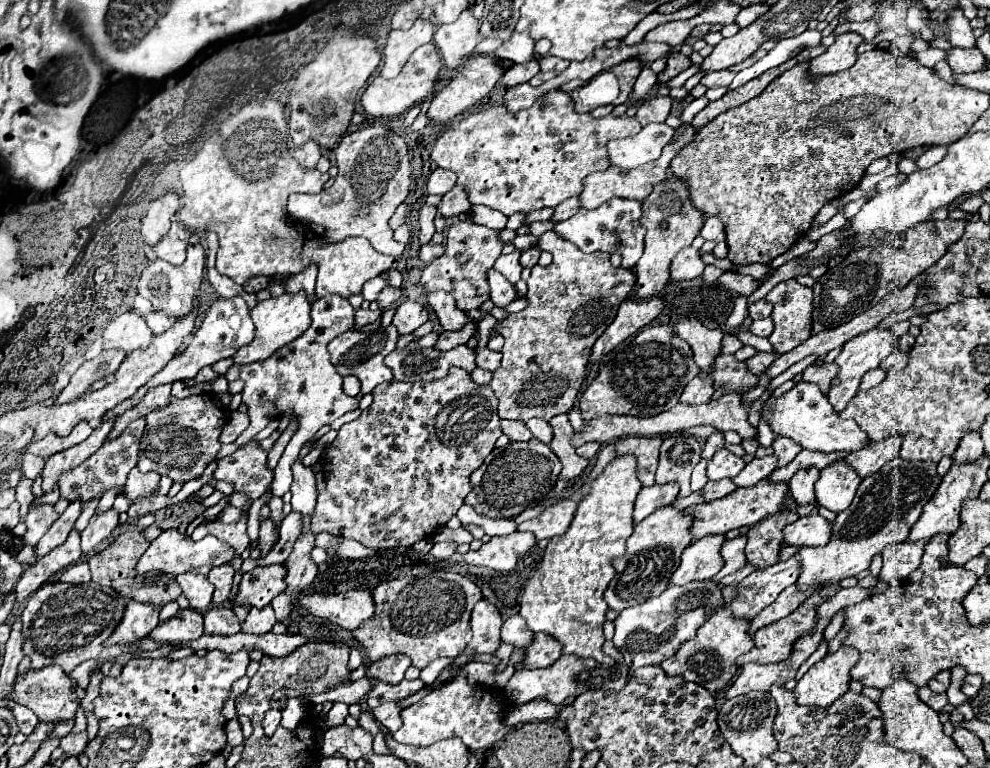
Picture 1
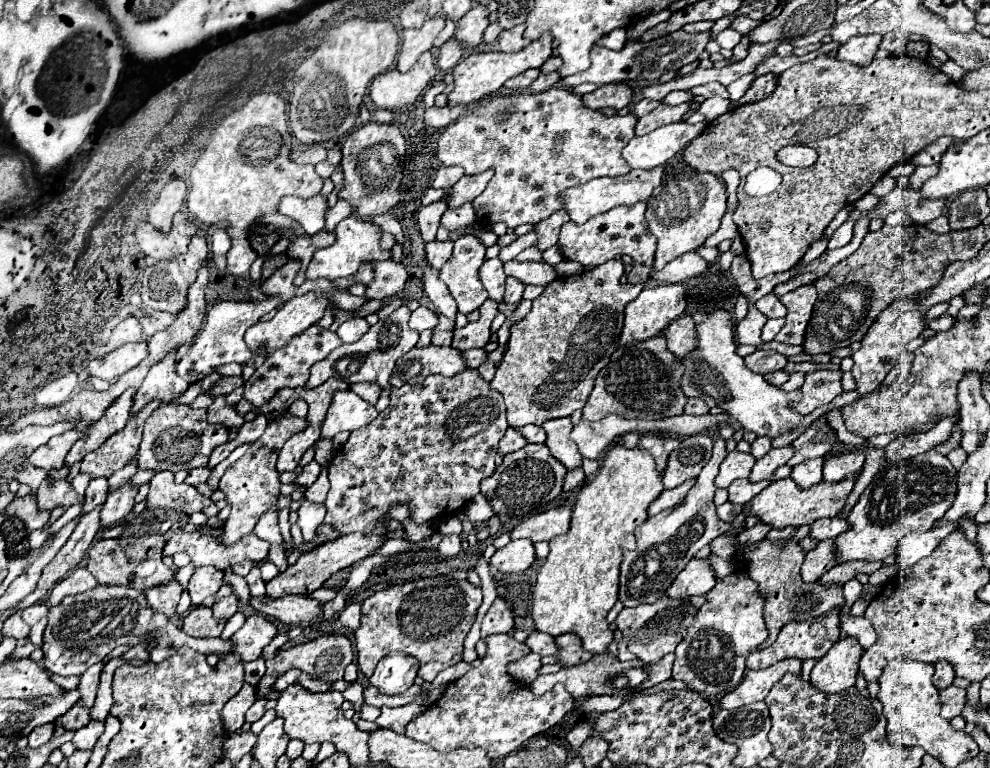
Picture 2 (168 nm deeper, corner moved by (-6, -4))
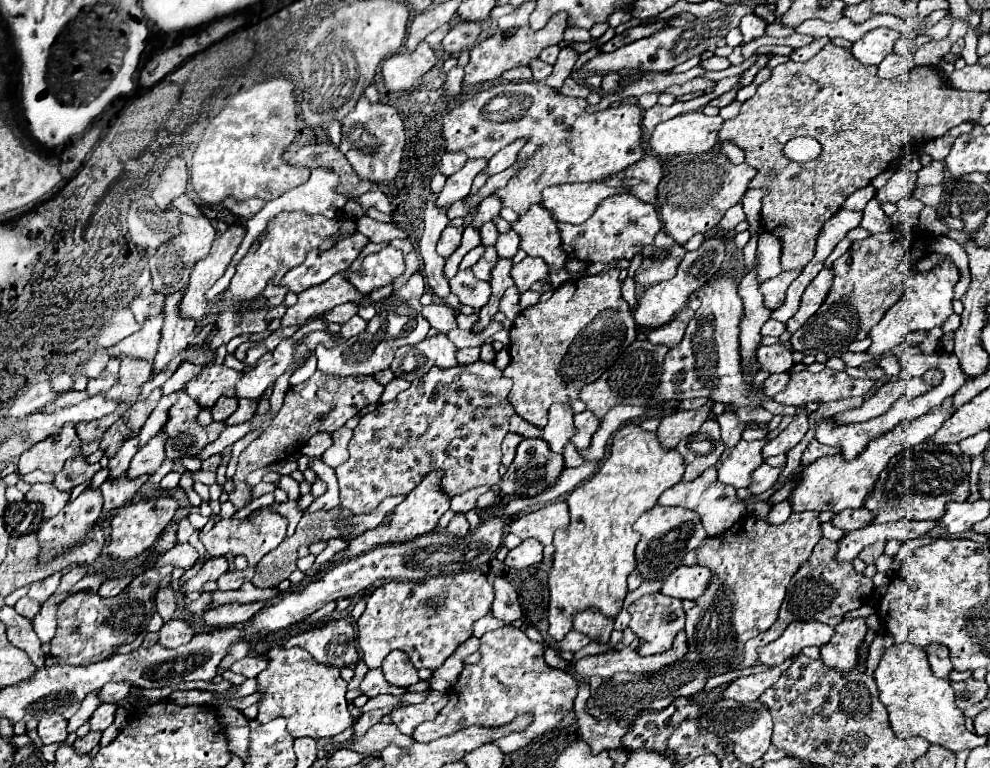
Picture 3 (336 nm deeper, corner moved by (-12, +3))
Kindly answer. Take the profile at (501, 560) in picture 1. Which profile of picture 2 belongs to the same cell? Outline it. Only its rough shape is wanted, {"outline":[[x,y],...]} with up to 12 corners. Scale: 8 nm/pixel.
{"outline":[[512,540],[490,566],[524,572],[536,558],[532,540]]}

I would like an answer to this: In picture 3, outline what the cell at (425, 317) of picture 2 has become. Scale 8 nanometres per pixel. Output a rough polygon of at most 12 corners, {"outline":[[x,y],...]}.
{"outline":[[432,303],[422,315],[440,333],[452,331],[456,313],[444,303]]}

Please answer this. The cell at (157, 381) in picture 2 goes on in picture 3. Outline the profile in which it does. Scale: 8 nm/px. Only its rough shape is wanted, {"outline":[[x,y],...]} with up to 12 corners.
{"outline":[[182,293],[164,303],[164,329],[154,359],[160,373],[182,349],[196,321],[178,313]]}

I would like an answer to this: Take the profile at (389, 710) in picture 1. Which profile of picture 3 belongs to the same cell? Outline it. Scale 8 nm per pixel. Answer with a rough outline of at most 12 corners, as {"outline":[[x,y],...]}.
{"outline":[[430,691],[418,705],[398,703],[390,713],[394,725],[412,735],[446,705],[446,693]]}

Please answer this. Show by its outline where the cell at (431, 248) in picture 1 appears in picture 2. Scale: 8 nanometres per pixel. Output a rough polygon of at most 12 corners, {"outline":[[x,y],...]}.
{"outline":[[452,240],[426,244],[426,260],[436,270],[450,258]]}

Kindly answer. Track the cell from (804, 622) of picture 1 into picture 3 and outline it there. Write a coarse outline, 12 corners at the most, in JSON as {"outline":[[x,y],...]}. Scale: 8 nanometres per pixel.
{"outline":[[790,623],[764,645],[760,663],[774,667],[804,647],[824,645],[834,629],[822,623]]}

